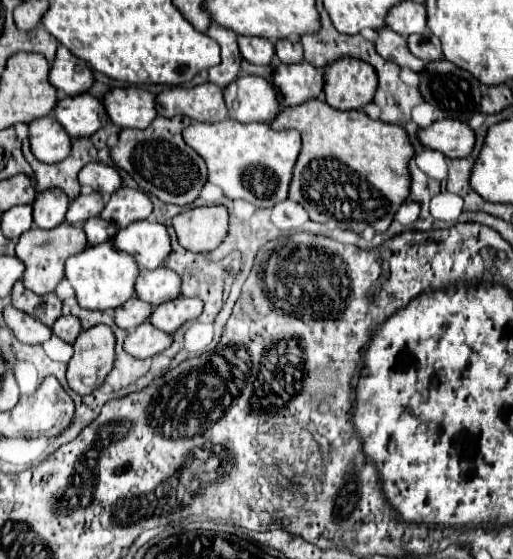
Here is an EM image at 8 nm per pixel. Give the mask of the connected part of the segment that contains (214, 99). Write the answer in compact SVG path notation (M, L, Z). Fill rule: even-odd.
M213 83L195 85L191 89L185 89L185 87L169 87L169 89L163 89L157 95L157 113L161 117L187 115L191 121L205 121L205 123L227 119L227 107L225 107L225 101L223 101L223 89L217 87L217 85L213 85Z

